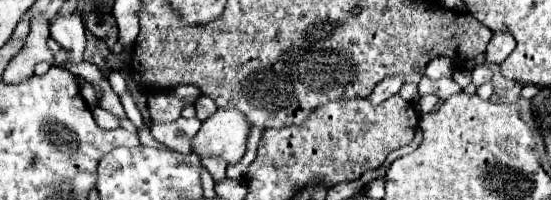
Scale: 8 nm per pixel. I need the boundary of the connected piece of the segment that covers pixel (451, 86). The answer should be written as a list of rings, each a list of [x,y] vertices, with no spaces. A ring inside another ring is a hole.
[[[423,76],[421,82],[419,82],[419,94],[421,94],[421,96],[425,96],[425,94],[437,94],[437,96],[443,100],[443,98],[447,98],[447,96],[461,91],[462,89],[459,88],[459,84],[457,84],[452,77],[429,80],[427,76]]]

